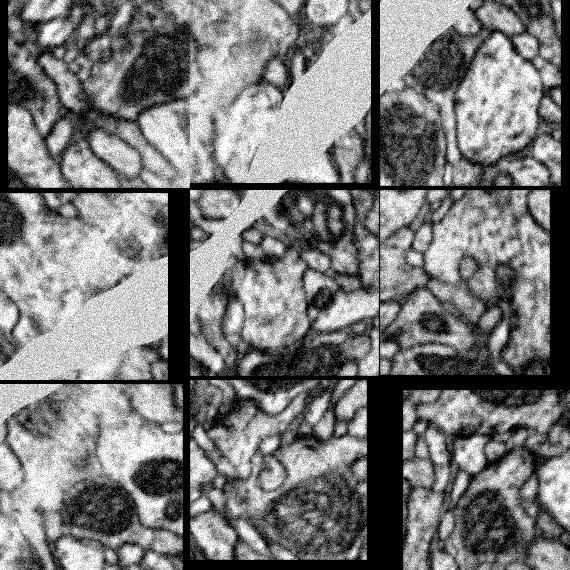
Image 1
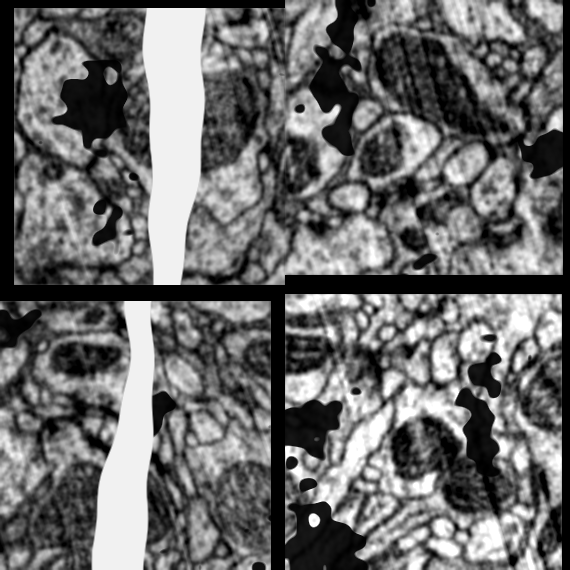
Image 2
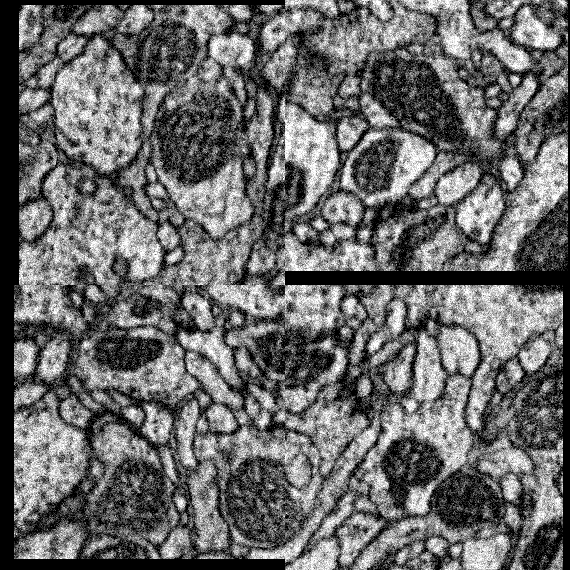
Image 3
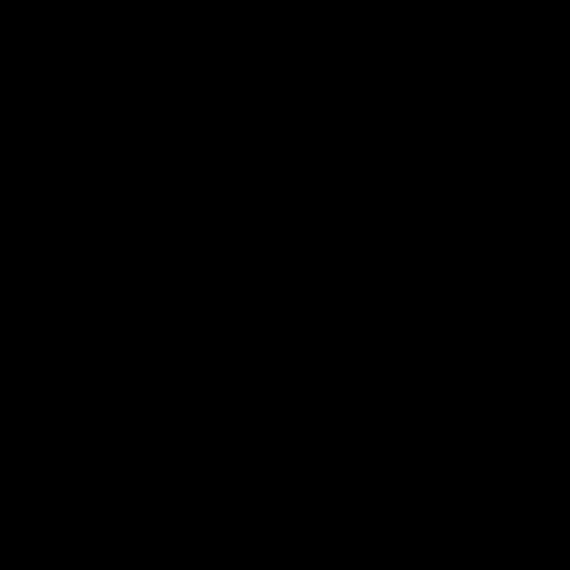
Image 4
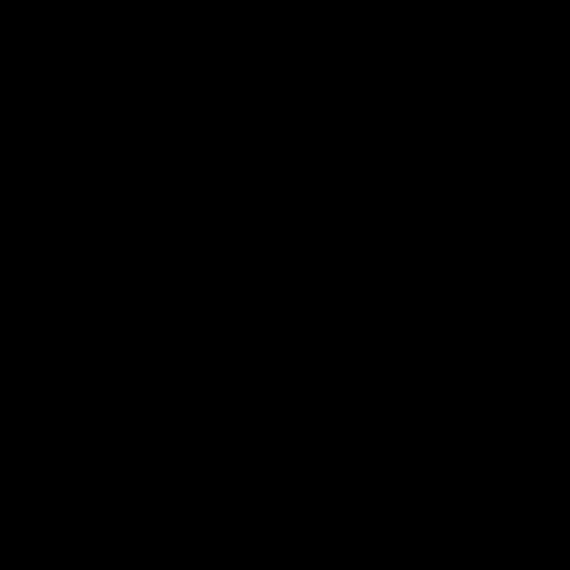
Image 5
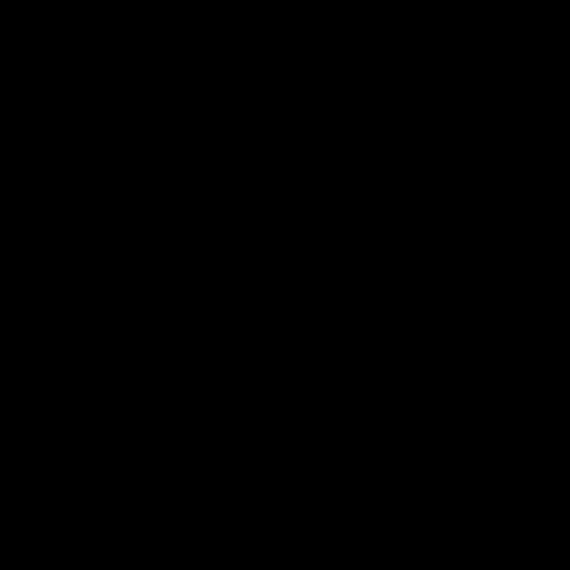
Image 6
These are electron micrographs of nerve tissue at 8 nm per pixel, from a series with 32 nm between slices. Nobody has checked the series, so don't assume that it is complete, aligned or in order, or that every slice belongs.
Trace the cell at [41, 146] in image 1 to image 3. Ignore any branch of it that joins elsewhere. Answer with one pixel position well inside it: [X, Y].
[561, 227]

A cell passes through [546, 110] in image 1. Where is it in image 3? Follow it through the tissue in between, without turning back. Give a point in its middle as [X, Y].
[38, 119]

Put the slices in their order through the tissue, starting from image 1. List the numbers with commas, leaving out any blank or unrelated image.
1, 3, 2

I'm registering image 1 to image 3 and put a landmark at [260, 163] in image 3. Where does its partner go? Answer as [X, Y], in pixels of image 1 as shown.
[347, 173]

